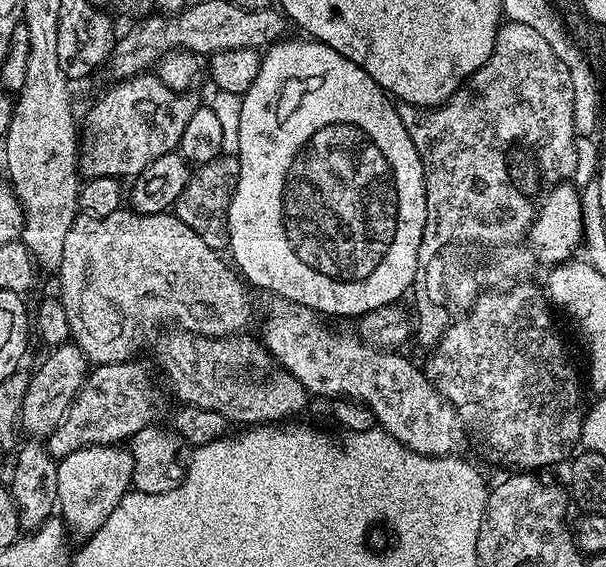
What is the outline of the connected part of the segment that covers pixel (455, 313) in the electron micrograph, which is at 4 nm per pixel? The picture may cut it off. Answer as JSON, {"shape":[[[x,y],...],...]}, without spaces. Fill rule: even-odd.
{"shape":[[[508,20],[501,23],[498,34],[492,41],[492,52],[488,59],[477,67],[476,73],[469,80],[461,83],[457,92],[445,104],[440,104],[436,108],[419,108],[403,102],[396,104],[398,118],[402,118],[402,126],[406,126],[406,134],[410,134],[410,142],[414,142],[414,150],[418,150],[418,158],[422,162],[422,170],[424,171],[426,226],[422,230],[422,242],[417,245],[418,266],[414,270],[414,282],[410,289],[410,297],[412,296],[413,302],[416,303],[414,340],[417,340],[425,350],[431,350],[440,343],[440,340],[444,337],[444,331],[472,307],[472,303],[480,297],[481,292],[499,289],[504,282],[500,280],[514,275],[519,270],[520,264],[518,261],[504,260],[504,256],[510,255],[512,247],[519,240],[523,241],[527,237],[532,221],[536,217],[538,197],[545,190],[552,188],[553,185],[571,181],[575,174],[575,162],[578,154],[575,148],[577,135],[574,128],[574,100],[575,88],[574,82],[571,81],[571,74],[562,59],[554,54],[549,42],[542,38],[541,34],[538,34],[538,31],[534,30],[533,27],[526,26],[525,23]],[[464,244],[477,244],[478,247],[493,252],[488,258],[492,264],[486,265],[485,268],[480,264],[464,264],[464,256],[460,253]]]}

